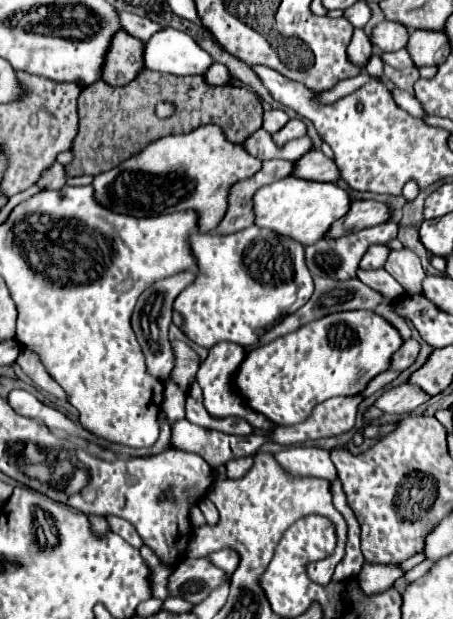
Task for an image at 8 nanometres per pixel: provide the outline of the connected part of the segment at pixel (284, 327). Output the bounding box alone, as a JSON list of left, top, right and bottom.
[259,277,411,345]

